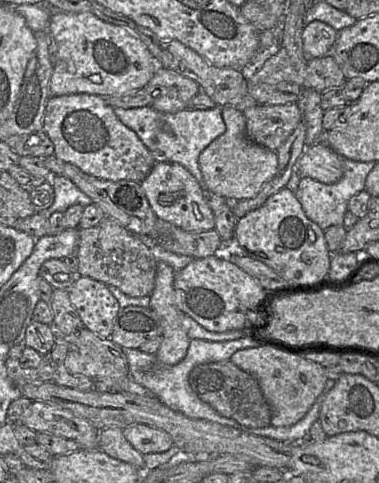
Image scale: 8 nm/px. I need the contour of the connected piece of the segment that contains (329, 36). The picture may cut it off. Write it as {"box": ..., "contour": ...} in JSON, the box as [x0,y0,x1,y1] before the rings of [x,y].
{"box":[302,20,337,58],"contour":[[[314,20],[302,31],[303,51],[308,58],[321,58],[330,53],[337,31],[326,23]]]}

